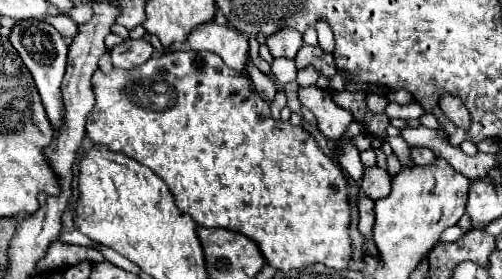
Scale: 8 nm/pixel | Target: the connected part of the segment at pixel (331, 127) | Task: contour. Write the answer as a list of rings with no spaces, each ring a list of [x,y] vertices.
[[[299,86],[299,100],[305,108],[309,108],[315,114],[319,130],[329,140],[341,138],[343,132],[347,132],[347,126],[353,122],[353,114],[333,104],[333,98],[317,86],[309,86],[309,88]]]

